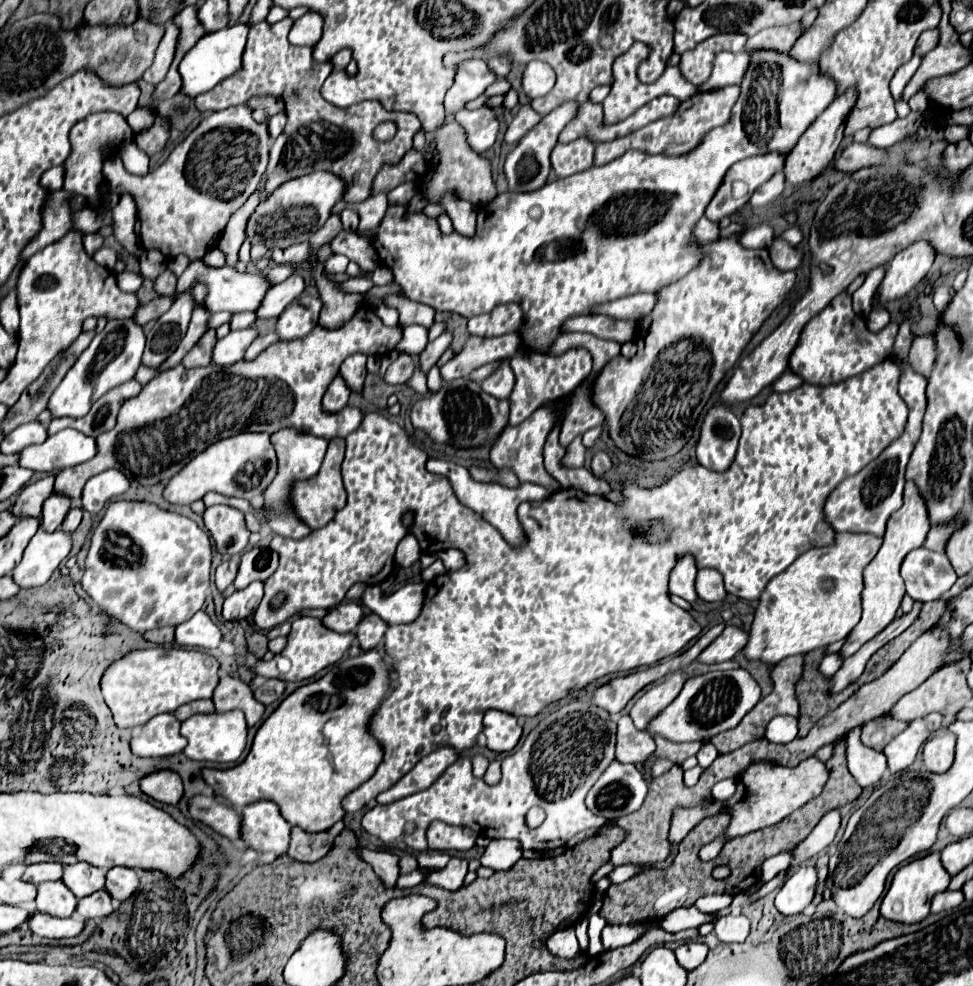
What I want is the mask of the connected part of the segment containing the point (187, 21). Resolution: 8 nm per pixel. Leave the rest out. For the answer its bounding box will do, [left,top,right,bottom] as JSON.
[165,6,205,80]

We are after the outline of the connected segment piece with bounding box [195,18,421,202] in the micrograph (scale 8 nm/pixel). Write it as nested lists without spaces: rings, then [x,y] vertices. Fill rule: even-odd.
[[[283,18],[275,24],[269,24],[265,20],[253,24],[243,54],[243,68],[231,78],[217,84],[207,94],[197,96],[195,106],[201,112],[205,112],[205,110],[225,110],[229,106],[243,104],[253,94],[271,94],[283,98],[289,120],[269,152],[271,160],[265,172],[267,176],[265,196],[289,178],[305,176],[315,170],[327,170],[339,176],[347,184],[343,194],[345,202],[363,202],[371,194],[371,182],[377,170],[385,162],[395,164],[403,158],[403,154],[413,146],[413,136],[421,128],[421,124],[415,114],[389,112],[383,108],[383,104],[375,100],[361,102],[351,108],[339,108],[329,104],[319,92],[321,84],[329,74],[329,62],[323,64],[313,62],[311,48],[289,44],[287,34],[291,24],[293,24],[291,18]],[[383,120],[397,122],[399,130],[393,139],[377,142],[373,140],[373,128]],[[315,150],[319,152],[323,150],[325,154],[313,154]]]

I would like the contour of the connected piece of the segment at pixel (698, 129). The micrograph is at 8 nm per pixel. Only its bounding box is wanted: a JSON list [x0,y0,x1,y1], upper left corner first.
[595,86,739,166]

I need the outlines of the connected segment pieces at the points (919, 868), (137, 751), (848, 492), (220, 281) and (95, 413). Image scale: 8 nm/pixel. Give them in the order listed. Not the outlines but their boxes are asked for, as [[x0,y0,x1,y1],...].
[[881,852,951,924],[131,714,187,756],[825,320,927,536],[177,258,269,312],[49,380,141,436]]

